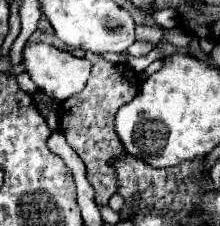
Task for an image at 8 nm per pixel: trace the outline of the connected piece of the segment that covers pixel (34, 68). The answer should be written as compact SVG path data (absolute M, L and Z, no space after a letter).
M26 44L22 50L22 64L24 72L36 82L38 90L42 90L46 96L54 100L66 100L68 96L84 90L90 72L90 62L86 58L76 58L70 52L58 50L50 44Z

